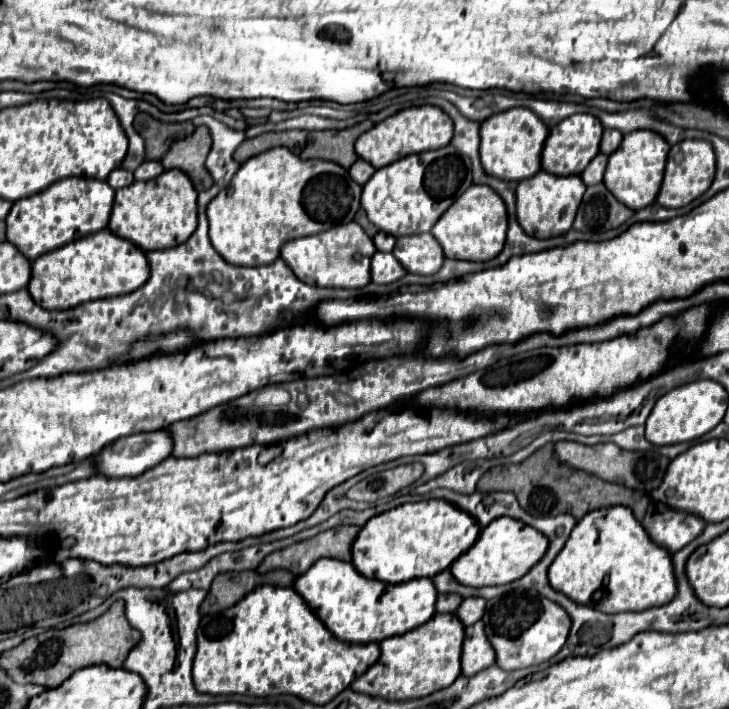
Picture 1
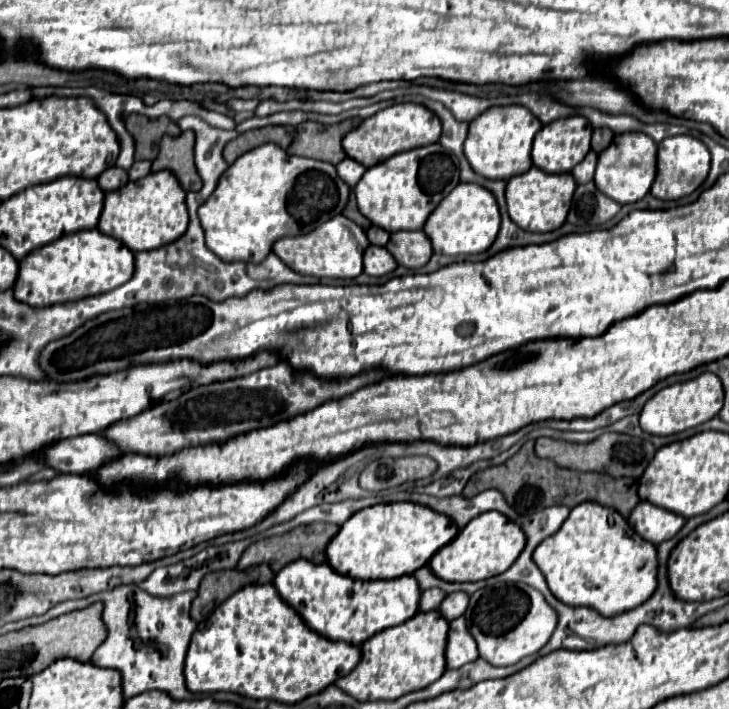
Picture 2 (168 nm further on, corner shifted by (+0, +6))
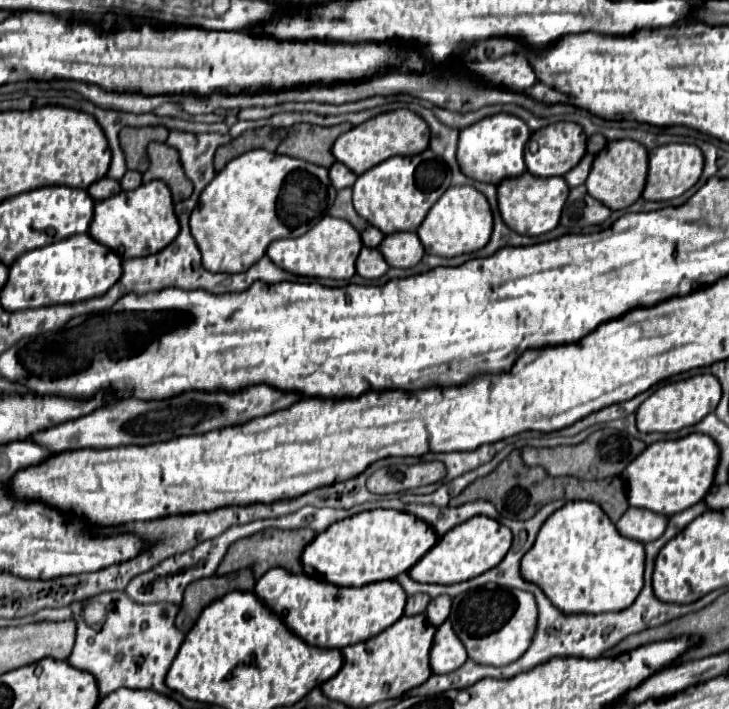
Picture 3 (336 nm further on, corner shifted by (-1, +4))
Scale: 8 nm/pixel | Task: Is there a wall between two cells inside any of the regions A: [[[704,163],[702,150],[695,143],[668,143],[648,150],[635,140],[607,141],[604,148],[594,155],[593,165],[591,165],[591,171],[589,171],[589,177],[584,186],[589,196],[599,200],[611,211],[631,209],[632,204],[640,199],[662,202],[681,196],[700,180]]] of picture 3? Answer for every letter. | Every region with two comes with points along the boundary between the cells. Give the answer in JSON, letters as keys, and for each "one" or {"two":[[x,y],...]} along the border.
{"A":{"two":[[649,150],[647,152],[648,164],[645,182],[640,193],[641,198]]}}

